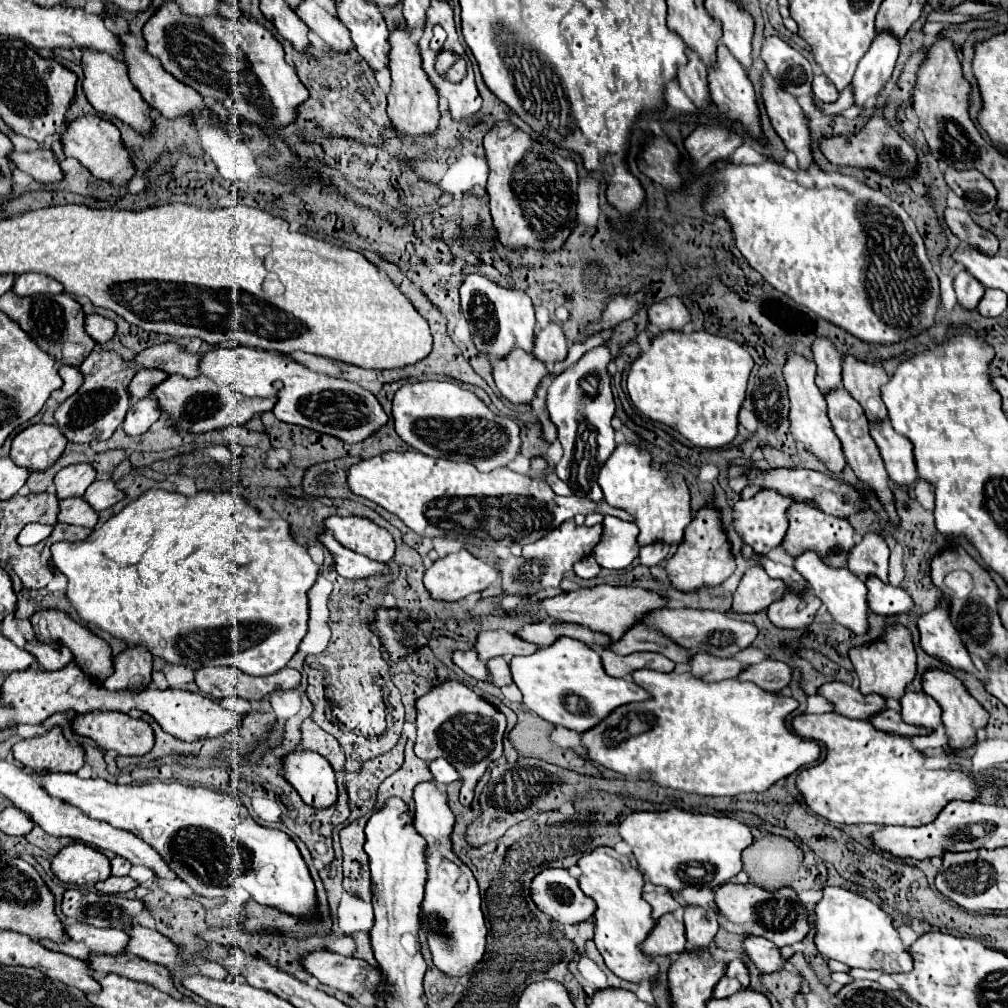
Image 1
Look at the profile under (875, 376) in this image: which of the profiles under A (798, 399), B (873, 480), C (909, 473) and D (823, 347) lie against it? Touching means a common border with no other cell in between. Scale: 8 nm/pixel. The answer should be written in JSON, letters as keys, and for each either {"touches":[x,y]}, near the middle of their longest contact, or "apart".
{"A":"apart","B":{"touches":[857,401]},"C":{"touches":[878,420]},"D":{"touches":[841,370]}}

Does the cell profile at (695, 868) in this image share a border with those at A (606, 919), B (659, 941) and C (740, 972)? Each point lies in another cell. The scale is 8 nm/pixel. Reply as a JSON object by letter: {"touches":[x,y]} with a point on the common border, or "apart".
{"A":{"touches":[639,868]},"B":"apart","C":"apart"}

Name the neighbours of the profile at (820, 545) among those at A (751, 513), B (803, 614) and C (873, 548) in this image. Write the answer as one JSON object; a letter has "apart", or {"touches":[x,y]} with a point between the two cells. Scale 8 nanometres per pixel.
{"A":{"touches":[788,521]},"B":"apart","C":{"touches":[849,552]}}

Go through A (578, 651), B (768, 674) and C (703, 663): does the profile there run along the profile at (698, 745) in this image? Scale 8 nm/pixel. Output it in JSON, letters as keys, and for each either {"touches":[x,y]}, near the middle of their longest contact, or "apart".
{"A":{"touches":[624,704]},"B":{"touches":[757,685]},"C":{"touches":[706,680]}}

